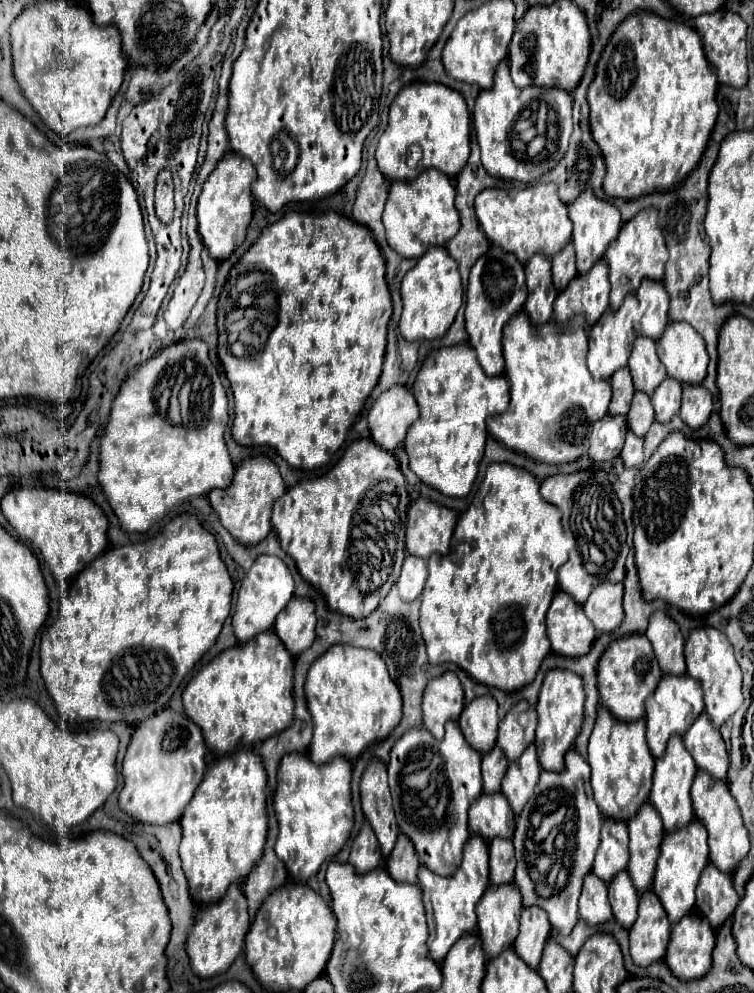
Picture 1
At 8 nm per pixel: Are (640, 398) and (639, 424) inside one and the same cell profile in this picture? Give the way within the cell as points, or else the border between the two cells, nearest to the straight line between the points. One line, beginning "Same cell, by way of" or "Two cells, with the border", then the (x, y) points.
Same cell, by way of (644, 411)

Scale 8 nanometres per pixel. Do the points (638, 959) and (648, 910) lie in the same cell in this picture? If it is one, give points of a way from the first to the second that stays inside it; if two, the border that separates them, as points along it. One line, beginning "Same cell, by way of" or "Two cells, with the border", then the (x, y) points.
Same cell, by way of (638, 950), (645, 928)

